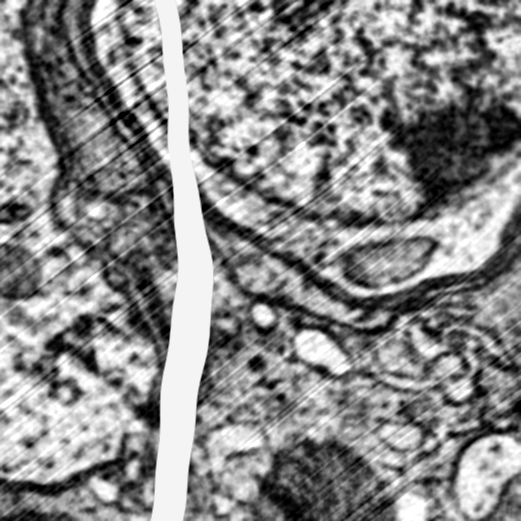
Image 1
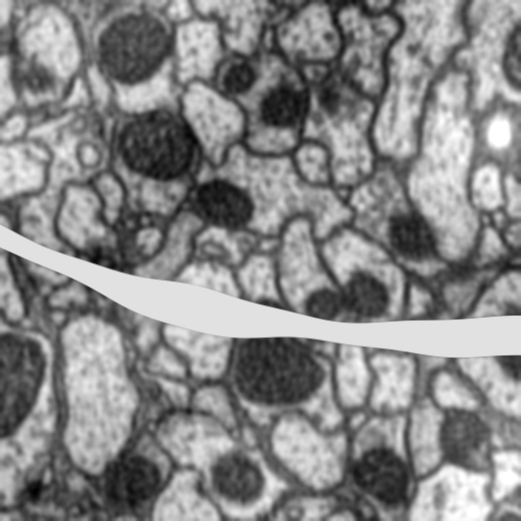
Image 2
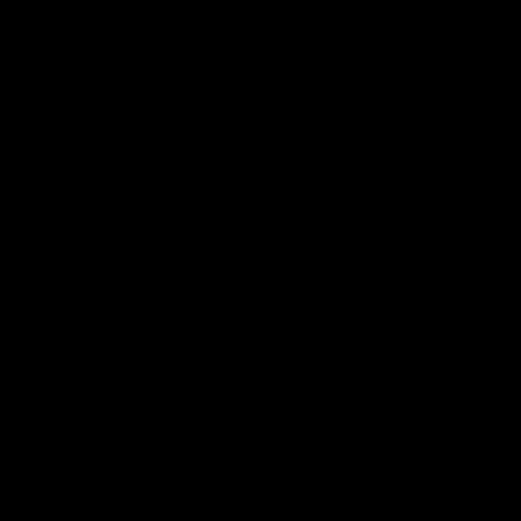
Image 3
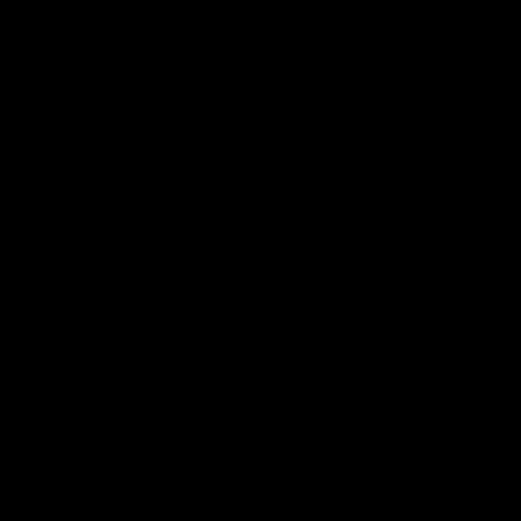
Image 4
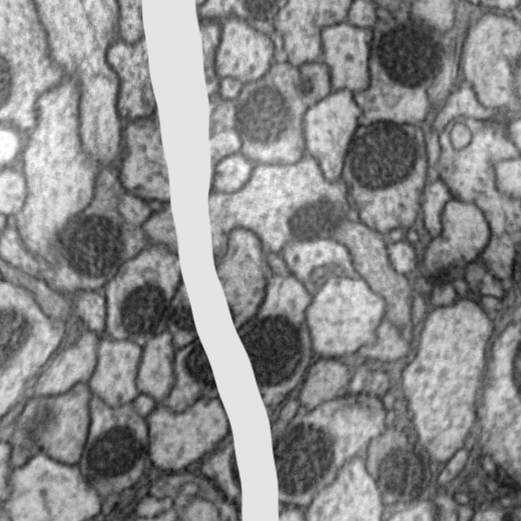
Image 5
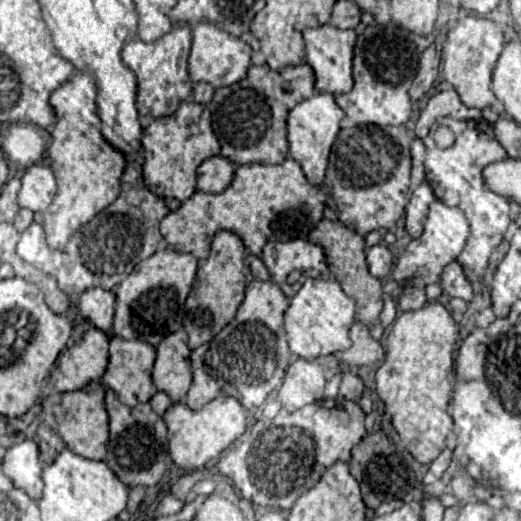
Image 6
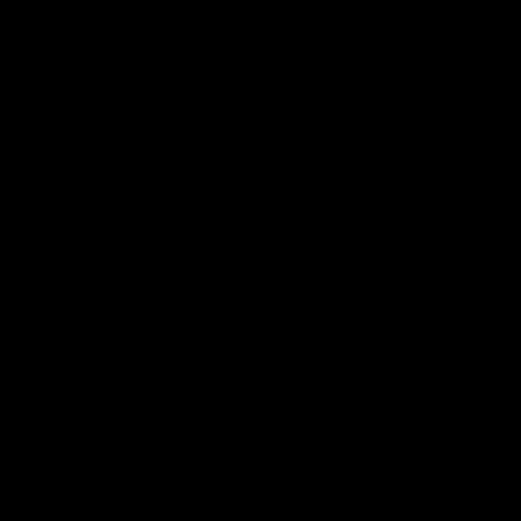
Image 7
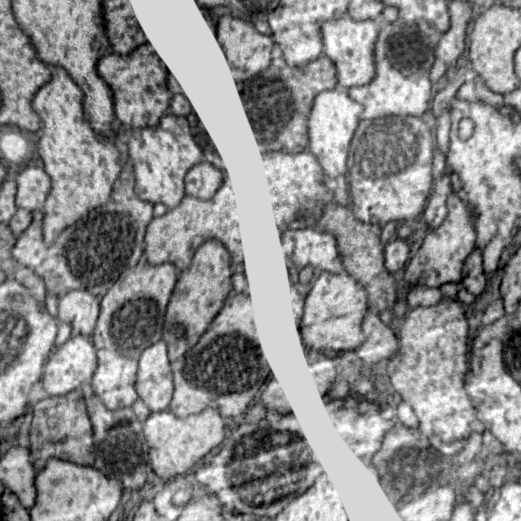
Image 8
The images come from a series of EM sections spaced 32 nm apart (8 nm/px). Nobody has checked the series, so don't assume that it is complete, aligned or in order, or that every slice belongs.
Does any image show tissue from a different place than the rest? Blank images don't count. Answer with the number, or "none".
1

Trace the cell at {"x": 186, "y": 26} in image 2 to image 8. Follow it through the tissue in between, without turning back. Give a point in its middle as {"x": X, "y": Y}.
{"x": 349, "y": 44}

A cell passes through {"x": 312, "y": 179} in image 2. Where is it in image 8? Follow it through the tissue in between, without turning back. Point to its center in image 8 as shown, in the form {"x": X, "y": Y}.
{"x": 203, "y": 180}

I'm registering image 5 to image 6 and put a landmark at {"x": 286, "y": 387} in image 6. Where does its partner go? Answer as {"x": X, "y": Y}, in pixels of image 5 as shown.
{"x": 307, "y": 385}

